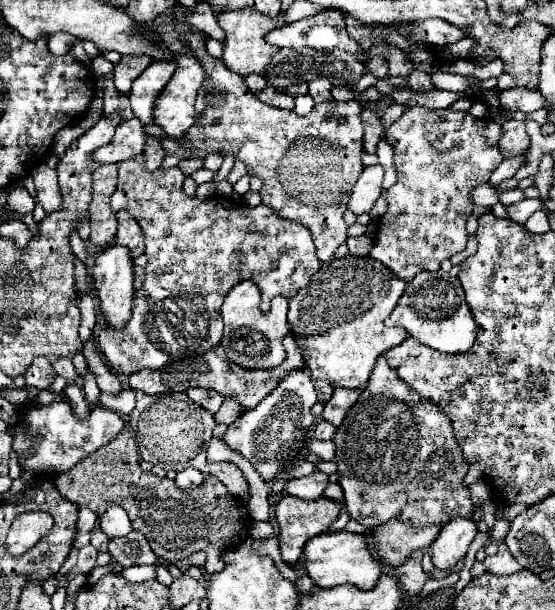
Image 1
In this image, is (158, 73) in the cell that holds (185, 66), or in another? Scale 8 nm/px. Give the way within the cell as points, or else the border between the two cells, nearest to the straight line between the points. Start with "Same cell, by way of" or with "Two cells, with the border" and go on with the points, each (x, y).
Two cells, with the border (154, 123), (156, 101), (176, 70), (173, 58)

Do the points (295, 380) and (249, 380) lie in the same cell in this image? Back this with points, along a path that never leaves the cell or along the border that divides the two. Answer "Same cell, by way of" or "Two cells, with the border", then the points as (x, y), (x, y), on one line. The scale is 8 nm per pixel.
Two cells, with the border (243, 410), (254, 409), (290, 371), (307, 366)

